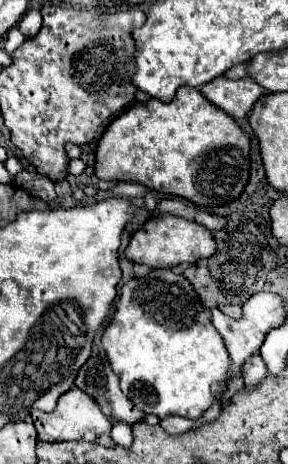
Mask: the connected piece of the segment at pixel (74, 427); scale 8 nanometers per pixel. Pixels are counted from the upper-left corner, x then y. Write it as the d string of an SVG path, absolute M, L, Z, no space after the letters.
M72 387L68 393L64 393L64 397L60 397L56 409L52 413L44 413L44 411L32 411L32 423L36 427L38 439L40 441L74 441L74 439L84 439L84 441L94 441L106 447L114 447L112 439L110 439L110 421L108 417L100 411L100 407L96 405L96 401L92 401L92 397L88 397L84 391Z

